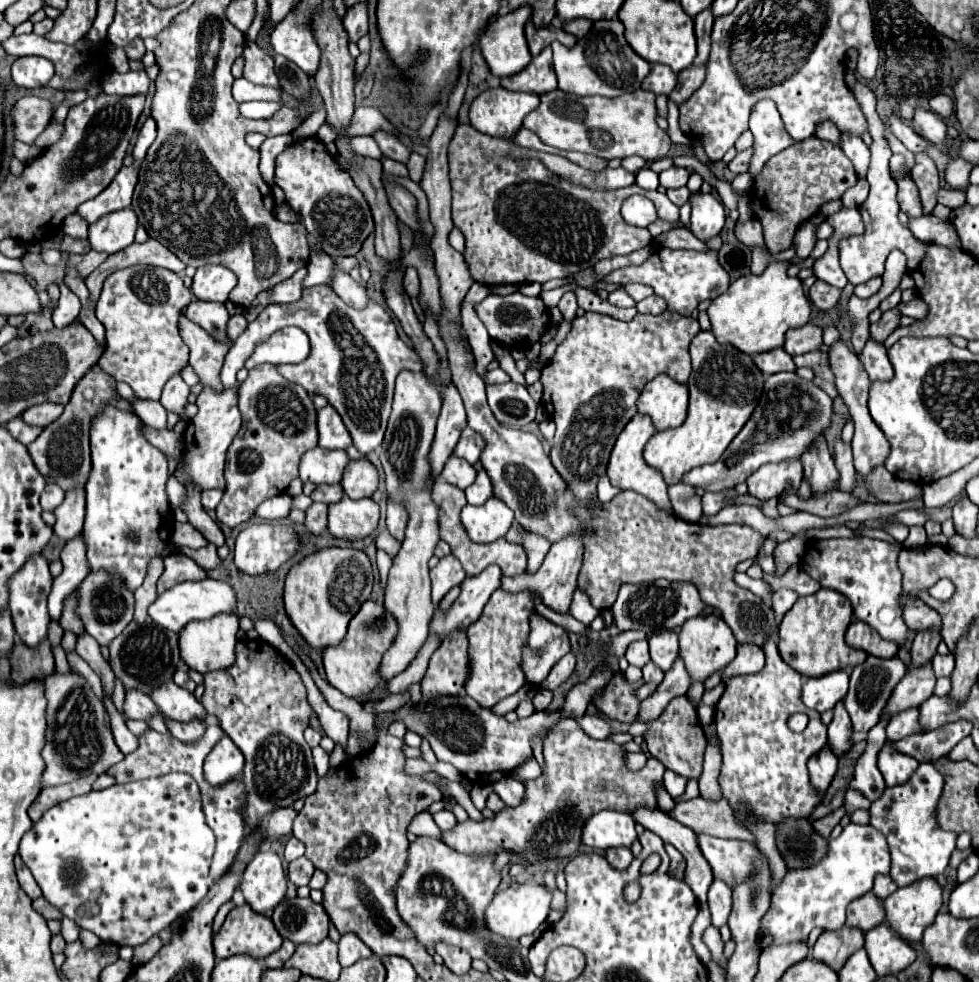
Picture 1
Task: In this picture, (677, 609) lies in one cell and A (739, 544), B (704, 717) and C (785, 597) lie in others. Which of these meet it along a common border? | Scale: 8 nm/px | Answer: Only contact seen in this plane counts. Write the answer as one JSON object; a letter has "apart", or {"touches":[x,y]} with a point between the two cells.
{"A":{"touches":[658,579]},"B":"apart","C":"apart"}

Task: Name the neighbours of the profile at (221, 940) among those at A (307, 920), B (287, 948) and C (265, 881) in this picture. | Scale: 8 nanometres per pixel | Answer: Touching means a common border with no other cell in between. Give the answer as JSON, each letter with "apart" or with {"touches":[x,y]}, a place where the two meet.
{"A":{"touches":[275,928]},"B":{"touches":[275,950]},"C":{"touches":[257,911]}}

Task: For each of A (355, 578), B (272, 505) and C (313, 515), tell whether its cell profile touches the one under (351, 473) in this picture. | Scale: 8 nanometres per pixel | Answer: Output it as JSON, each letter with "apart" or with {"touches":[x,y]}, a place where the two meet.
{"A":"apart","B":"apart","C":"apart"}

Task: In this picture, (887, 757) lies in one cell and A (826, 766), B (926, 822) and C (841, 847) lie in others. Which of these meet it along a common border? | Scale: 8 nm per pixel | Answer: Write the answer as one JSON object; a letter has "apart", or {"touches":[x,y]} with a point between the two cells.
{"A":"apart","B":{"touches":[909,778]},"C":"apart"}

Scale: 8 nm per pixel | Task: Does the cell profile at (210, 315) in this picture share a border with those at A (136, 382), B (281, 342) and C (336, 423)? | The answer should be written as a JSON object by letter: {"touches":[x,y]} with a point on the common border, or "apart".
{"A":{"touches":[186,305]},"B":"apart","C":"apart"}

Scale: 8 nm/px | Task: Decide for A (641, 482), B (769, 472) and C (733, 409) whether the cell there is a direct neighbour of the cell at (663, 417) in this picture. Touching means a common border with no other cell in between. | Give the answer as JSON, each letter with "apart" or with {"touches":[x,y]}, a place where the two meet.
{"A":{"touches":[651,419]},"B":"apart","C":{"touches":[686,412]}}

